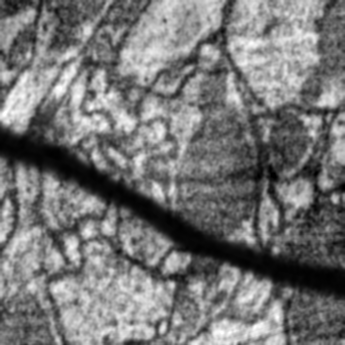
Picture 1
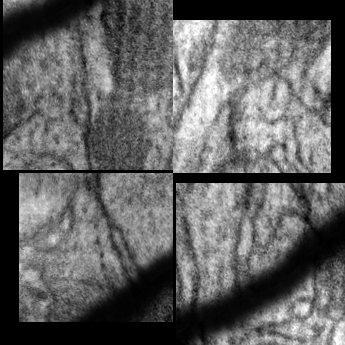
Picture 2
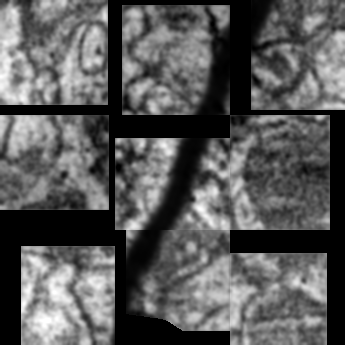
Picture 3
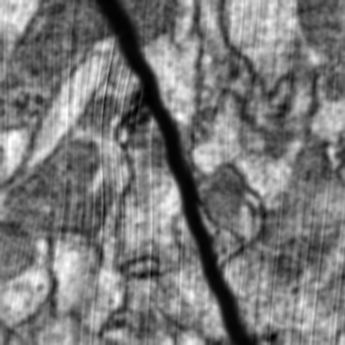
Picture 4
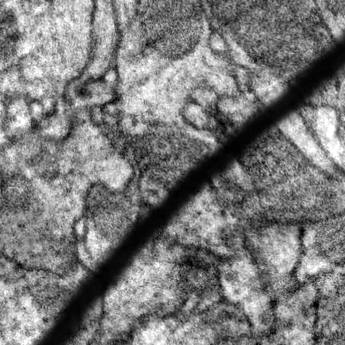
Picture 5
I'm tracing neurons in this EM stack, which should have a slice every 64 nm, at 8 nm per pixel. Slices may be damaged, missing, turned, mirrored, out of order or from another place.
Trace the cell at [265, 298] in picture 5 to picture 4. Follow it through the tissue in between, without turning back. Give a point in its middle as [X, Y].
[80, 192]

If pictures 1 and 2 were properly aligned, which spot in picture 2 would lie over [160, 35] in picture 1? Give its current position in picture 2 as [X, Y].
[38, 186]

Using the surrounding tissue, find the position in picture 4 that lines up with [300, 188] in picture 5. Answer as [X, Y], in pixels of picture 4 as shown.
[49, 196]

